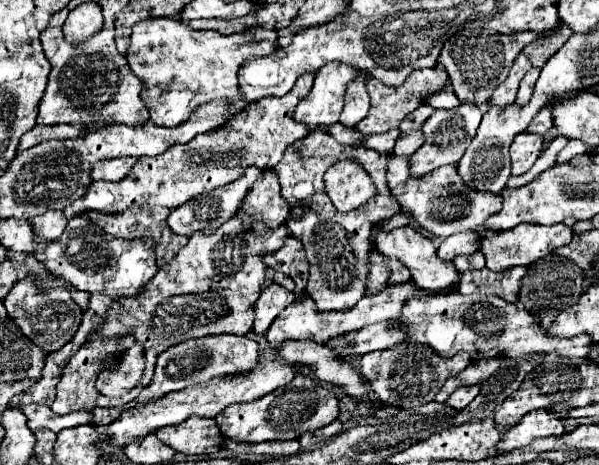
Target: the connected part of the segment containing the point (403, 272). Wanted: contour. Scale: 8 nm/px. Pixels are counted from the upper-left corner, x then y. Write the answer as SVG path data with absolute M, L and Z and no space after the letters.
M385 258L385 266L387 266L387 268L389 268L389 272L391 272L391 276L389 276L389 284L399 284L399 282L411 280L409 270L407 270L407 268L403 268L403 264L401 264L399 260L395 260L395 258L387 260L387 258Z

